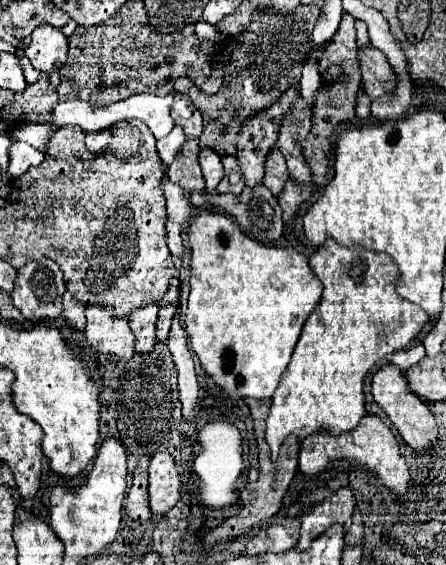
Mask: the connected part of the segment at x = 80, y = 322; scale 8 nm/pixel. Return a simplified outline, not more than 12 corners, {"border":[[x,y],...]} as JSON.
{"border":[[64,292],[64,318],[84,330],[84,304]]}

